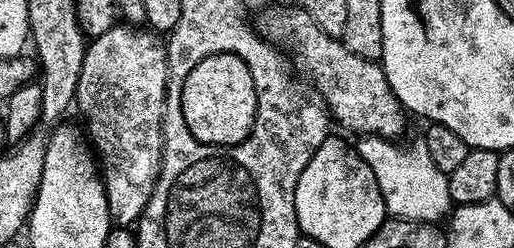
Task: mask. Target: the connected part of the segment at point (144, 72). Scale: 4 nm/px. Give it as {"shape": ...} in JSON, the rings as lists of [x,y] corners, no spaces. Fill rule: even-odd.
{"shape":[[[117,23],[112,29],[105,31],[105,35],[90,38],[83,50],[81,75],[77,79],[73,102],[74,108],[79,108],[79,113],[87,124],[85,137],[93,146],[94,156],[101,166],[103,188],[107,191],[107,205],[111,209],[111,216],[123,227],[138,222],[142,217],[143,208],[151,197],[151,189],[159,177],[159,162],[163,155],[163,118],[169,101],[169,58],[164,42],[139,28],[143,27]]]}

